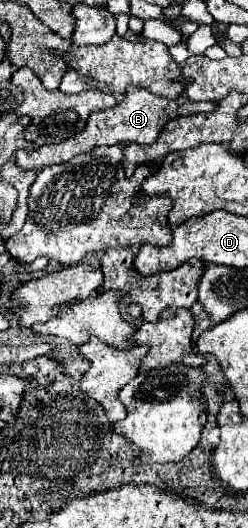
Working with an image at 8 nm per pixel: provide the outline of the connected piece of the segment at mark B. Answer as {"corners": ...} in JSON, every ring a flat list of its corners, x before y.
{"corners":[[128,87,124,93,124,99,110,109,104,111,96,111,88,117,88,123,84,127,84,131,76,133,74,137,58,143,58,145,44,145,38,149,20,149,18,151,18,165,24,169,40,169,44,165,50,163,66,163,68,159,72,159,78,153,86,153,92,151,96,145,116,145,116,143,140,143,140,145,150,145,154,143,154,139,158,139,160,131,164,129,164,123,168,123,170,119,176,119,180,115,194,115,194,113,204,113,204,111,214,111,218,105,212,101,192,101,188,99,184,93,178,99,164,99,154,95,150,89,142,89,142,87]]}

